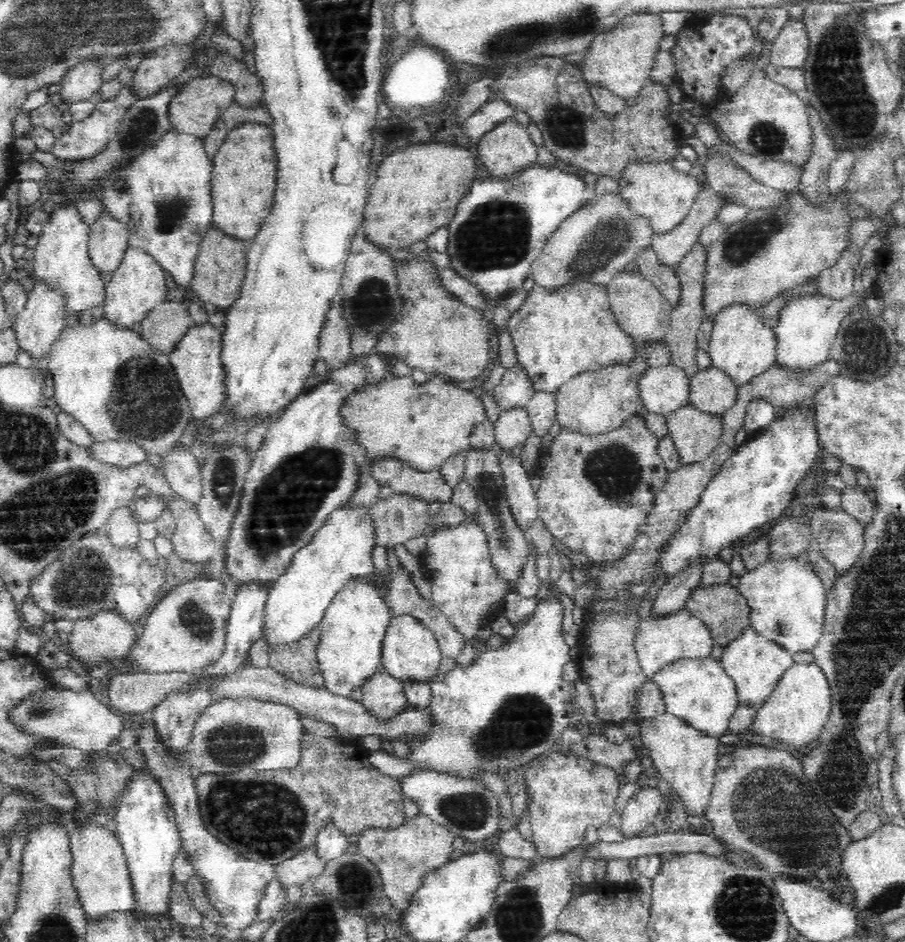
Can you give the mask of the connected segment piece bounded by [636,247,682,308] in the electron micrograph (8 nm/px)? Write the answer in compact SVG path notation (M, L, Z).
M651 247L636 258L636 264L640 273L657 286L669 304L673 308L678 307L682 296L682 285L675 268L660 262Z

